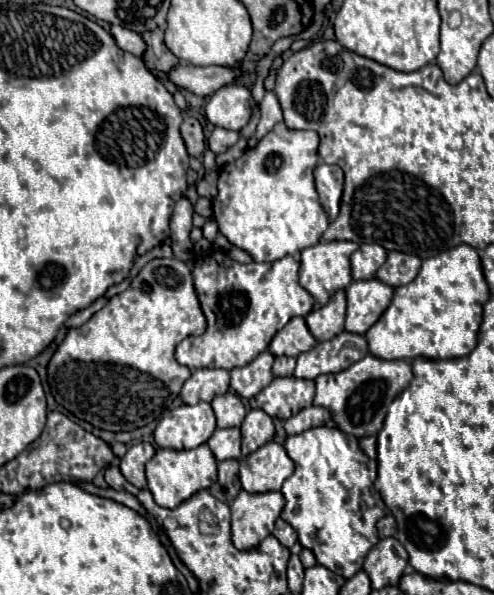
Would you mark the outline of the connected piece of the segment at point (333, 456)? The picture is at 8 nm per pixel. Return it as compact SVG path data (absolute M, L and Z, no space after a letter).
M329 426L287 436L283 446L295 462L295 472L281 488L285 496L281 518L297 530L301 546L309 548L321 566L343 578L355 576L363 568L367 552L379 542L375 524L389 514L375 488L377 462L361 450L355 436Z

